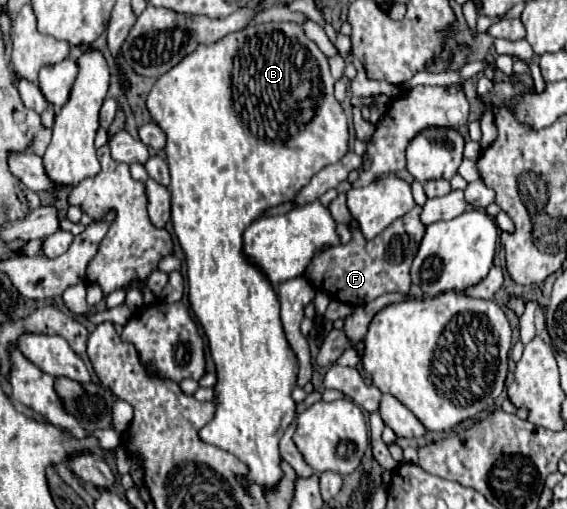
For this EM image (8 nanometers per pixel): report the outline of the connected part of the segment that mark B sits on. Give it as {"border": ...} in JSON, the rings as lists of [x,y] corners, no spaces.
{"border":[[[265,23],[265,25],[247,27],[243,31],[235,31],[235,33],[223,37],[221,41],[217,41],[209,47],[207,45],[197,47],[191,55],[187,55],[187,59],[183,59],[171,71],[167,71],[167,75],[159,77],[157,83],[153,85],[149,97],[147,97],[147,109],[149,109],[151,117],[167,133],[165,153],[169,155],[169,171],[171,171],[171,219],[173,219],[175,235],[177,235],[177,239],[179,239],[179,243],[185,251],[185,259],[187,259],[189,301],[191,301],[191,307],[193,307],[193,311],[195,311],[195,315],[197,315],[199,323],[203,325],[203,331],[209,339],[211,357],[217,365],[217,377],[219,377],[217,387],[215,387],[217,403],[219,403],[217,413],[215,413],[213,421],[207,423],[199,431],[199,437],[205,443],[217,445],[219,449],[229,451],[235,457],[239,457],[241,461],[245,461],[247,467],[249,467],[249,479],[253,479],[261,487],[275,487],[275,483],[283,475],[283,471],[279,467],[281,457],[279,457],[277,445],[279,445],[279,439],[283,437],[283,431],[295,419],[295,401],[291,399],[291,391],[295,387],[297,363],[295,363],[295,355],[293,355],[293,351],[291,351],[291,347],[289,347],[289,343],[283,335],[283,327],[281,327],[281,319],[279,319],[277,293],[275,293],[273,285],[267,281],[267,277],[243,257],[241,237],[243,237],[243,231],[251,225],[251,221],[255,221],[265,209],[275,207],[279,203],[291,201],[295,197],[295,193],[301,187],[305,187],[315,173],[321,171],[321,167],[337,163],[347,153],[347,141],[349,141],[347,117],[345,117],[343,107],[339,105],[339,101],[333,97],[333,83],[335,83],[335,79],[329,73],[327,57],[323,55],[323,51],[319,53],[319,47],[311,39],[305,37],[303,29],[297,23]]]}

